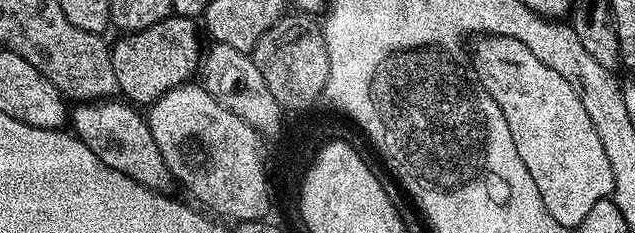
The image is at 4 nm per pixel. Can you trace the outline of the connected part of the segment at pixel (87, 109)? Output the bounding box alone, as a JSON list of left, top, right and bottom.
[71,97,175,192]

